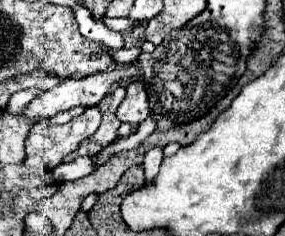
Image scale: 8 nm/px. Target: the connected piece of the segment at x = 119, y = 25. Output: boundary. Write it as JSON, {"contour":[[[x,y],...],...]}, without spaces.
{"contour":[[[102,18],[102,22],[106,28],[116,30],[116,32],[126,32],[126,30],[132,30],[134,26],[134,22],[128,18]]]}

